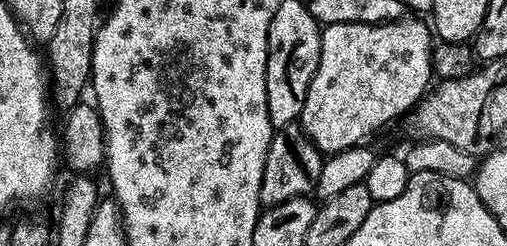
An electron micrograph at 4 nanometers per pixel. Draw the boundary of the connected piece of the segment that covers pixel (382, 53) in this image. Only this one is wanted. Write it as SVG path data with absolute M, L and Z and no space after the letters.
M416 16L382 24L330 24L323 27L320 31L320 63L310 80L306 104L298 119L299 126L320 149L321 155L331 156L359 146L375 130L407 114L424 97L433 81L433 45L434 34L429 23Z

